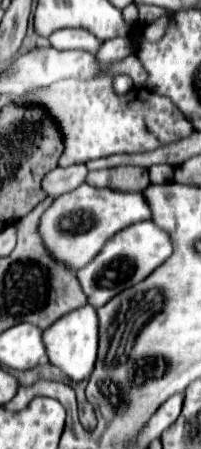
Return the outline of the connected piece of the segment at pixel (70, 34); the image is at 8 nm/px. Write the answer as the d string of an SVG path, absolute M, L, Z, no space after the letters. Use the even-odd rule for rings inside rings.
M60 29L54 35L50 35L50 45L54 49L82 49L96 55L102 41L90 35L90 31L86 29Z

